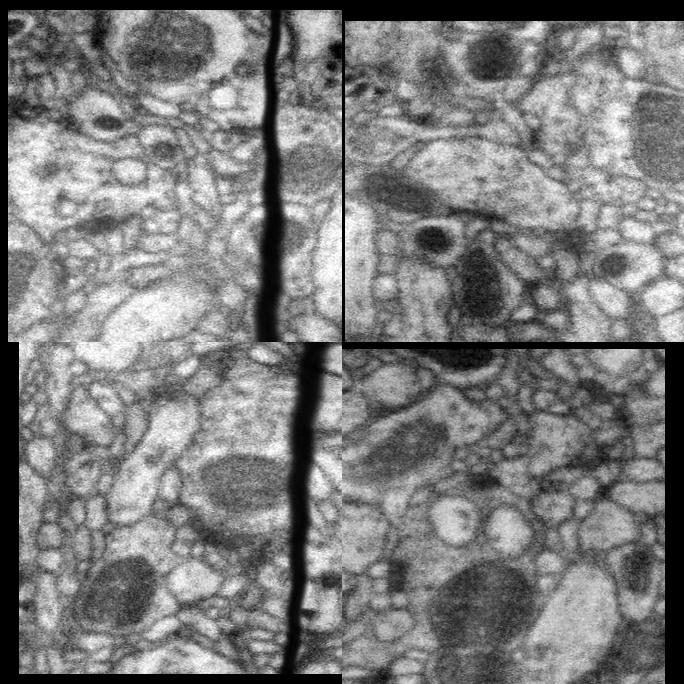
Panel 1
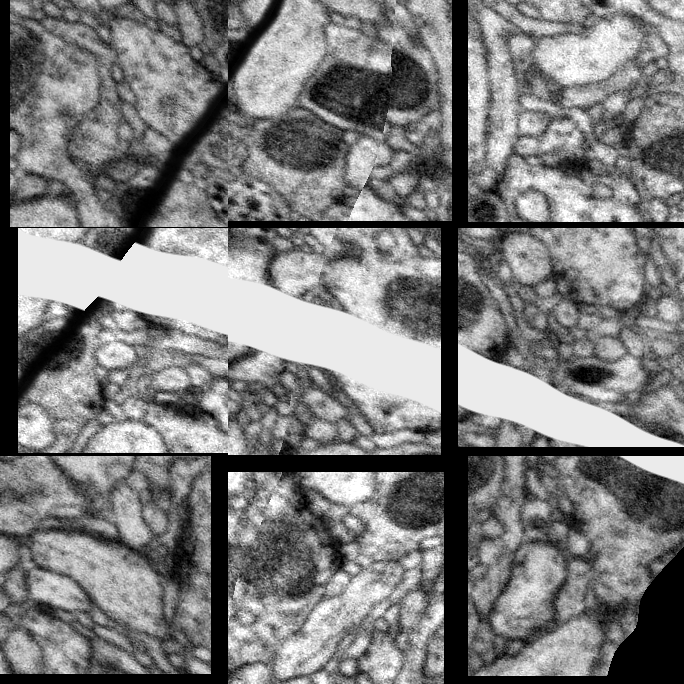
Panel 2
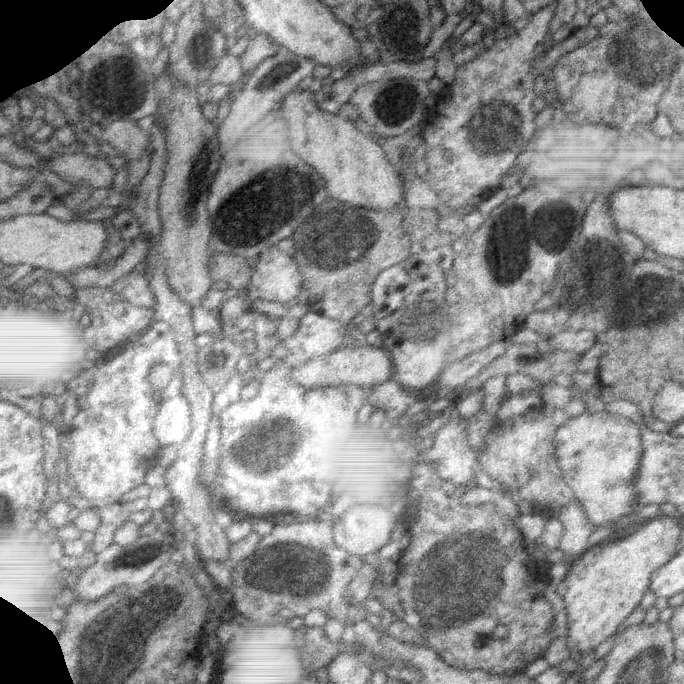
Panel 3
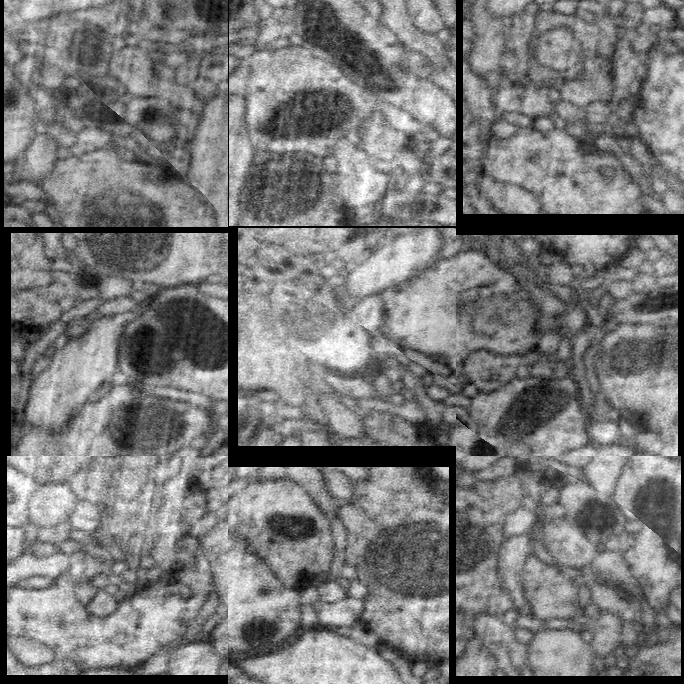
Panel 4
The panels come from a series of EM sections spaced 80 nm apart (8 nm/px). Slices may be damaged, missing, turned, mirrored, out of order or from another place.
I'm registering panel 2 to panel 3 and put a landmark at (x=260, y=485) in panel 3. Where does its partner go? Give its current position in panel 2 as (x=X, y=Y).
(x=464, y=331)

